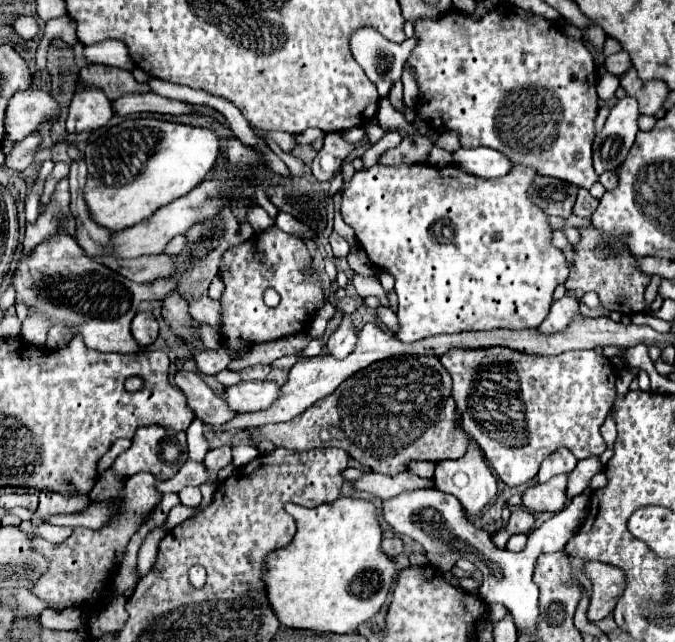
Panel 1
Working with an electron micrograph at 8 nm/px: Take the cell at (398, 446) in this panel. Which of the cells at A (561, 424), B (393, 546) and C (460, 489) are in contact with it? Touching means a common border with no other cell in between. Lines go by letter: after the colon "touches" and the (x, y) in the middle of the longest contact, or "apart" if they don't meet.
A: touches (451, 384)
B: apart
C: touches (455, 458)

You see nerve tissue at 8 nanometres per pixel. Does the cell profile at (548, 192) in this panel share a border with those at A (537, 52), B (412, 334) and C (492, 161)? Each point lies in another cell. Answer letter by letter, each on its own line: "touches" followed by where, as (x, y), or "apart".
A: touches (560, 179)
B: touches (532, 201)
C: apart

